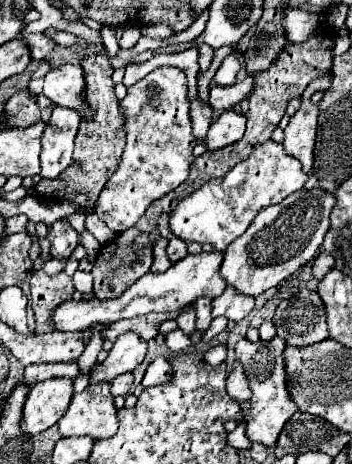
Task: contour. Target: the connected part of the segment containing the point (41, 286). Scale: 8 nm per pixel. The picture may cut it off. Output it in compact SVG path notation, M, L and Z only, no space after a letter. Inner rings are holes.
M35 271L31 275L31 307L35 313L36 334L54 331L49 321L51 309L59 307L59 303L69 301L75 293L73 279L61 271L57 275L47 275L45 271Z

